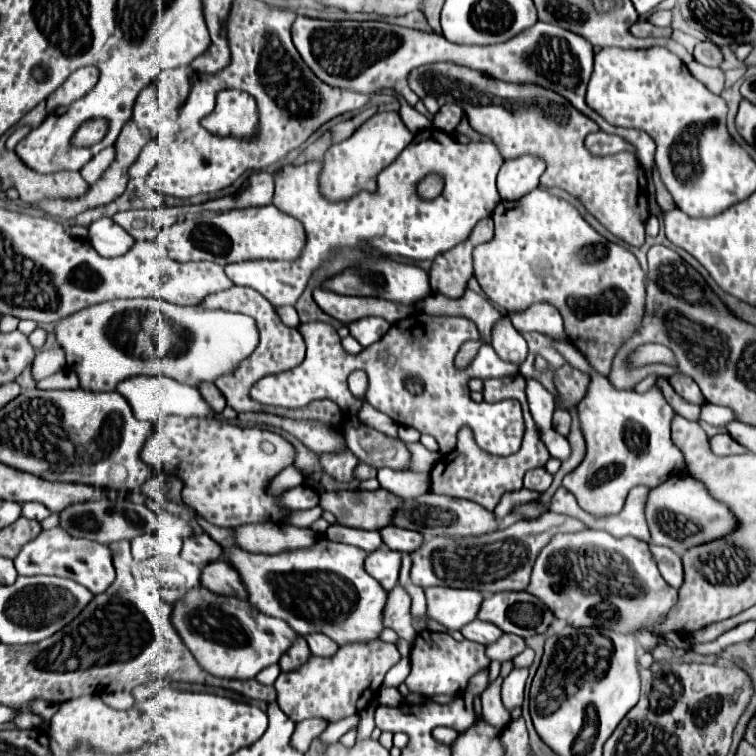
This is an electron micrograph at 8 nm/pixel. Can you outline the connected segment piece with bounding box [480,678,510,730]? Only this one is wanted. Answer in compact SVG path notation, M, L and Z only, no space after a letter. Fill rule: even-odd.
M498 678L480 696L482 698L482 720L498 730L502 730L510 722L510 712L504 710L504 704L500 700L500 684L502 680Z

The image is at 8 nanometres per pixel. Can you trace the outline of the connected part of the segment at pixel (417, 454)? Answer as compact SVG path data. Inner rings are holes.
M420 442L416 444L406 444L410 454L412 454L412 466L410 470L414 472L430 472L434 468L434 464L442 458L438 452L430 452L428 448L424 448Z

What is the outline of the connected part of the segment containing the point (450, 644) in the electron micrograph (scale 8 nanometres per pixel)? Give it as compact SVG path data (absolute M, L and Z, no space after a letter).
M424 630L418 634L412 652L410 652L412 672L406 678L406 686L410 692L418 692L422 696L436 696L436 694L448 694L448 696L460 696L464 694L470 678L478 674L480 670L488 668L488 658L484 654L484 646L476 642L456 642L450 634L442 632L430 632Z

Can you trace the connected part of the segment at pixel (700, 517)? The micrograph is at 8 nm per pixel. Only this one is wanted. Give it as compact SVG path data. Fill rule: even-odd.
M688 474L668 478L668 482L650 490L646 506L646 522L650 526L652 536L650 542L666 546L674 550L678 556L684 554L688 548L726 538L738 530L738 520L732 514L732 510L724 502L712 498L706 486Z

